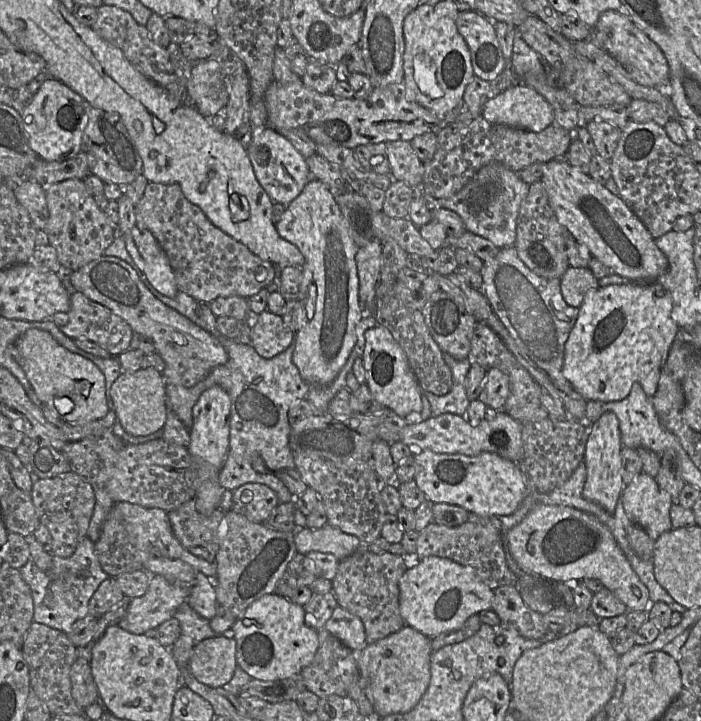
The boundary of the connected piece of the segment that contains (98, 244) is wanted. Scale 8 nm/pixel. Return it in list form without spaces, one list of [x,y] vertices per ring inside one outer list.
[[[68,179],[59,183],[54,183],[44,188],[46,202],[49,211],[49,218],[44,228],[49,244],[52,245],[57,253],[58,261],[63,271],[74,271],[89,262],[104,255],[105,249],[111,245],[118,235],[115,227],[94,200],[94,195],[84,184],[84,179]]]

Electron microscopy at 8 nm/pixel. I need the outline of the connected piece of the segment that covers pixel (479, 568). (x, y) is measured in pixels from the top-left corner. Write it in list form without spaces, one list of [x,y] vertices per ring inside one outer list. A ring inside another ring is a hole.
[[[472,513],[465,523],[457,527],[432,522],[419,532],[416,554],[420,561],[427,556],[438,556],[470,567],[492,590],[506,585],[516,586],[518,578],[507,565],[501,540],[501,527],[502,523],[498,516],[483,517]]]

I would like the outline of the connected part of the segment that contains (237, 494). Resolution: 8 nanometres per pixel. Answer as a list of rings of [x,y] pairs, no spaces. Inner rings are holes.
[[[247,483],[233,491],[231,510],[252,522],[265,523],[278,504],[278,497],[271,488]]]

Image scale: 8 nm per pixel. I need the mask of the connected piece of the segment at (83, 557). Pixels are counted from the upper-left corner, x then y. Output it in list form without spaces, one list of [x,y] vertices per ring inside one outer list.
[[[86,536],[78,543],[74,553],[70,557],[53,556],[52,566],[47,571],[40,570],[31,558],[19,571],[31,590],[34,604],[33,621],[45,624],[66,634],[71,630],[75,621],[88,615],[90,598],[99,585],[109,577],[99,564],[94,550],[94,542]]]

